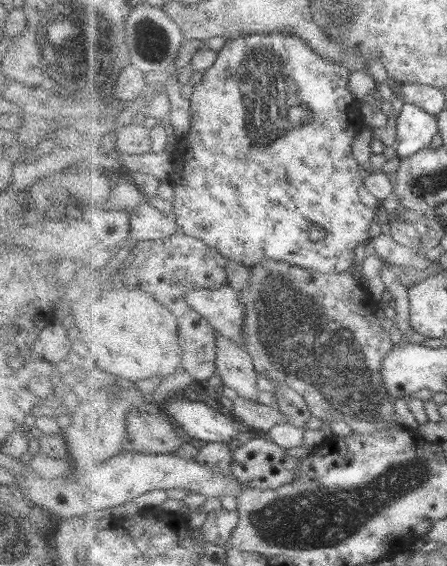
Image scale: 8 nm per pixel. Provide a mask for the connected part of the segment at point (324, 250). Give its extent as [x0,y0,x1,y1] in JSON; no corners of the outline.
[171,33,377,273]

